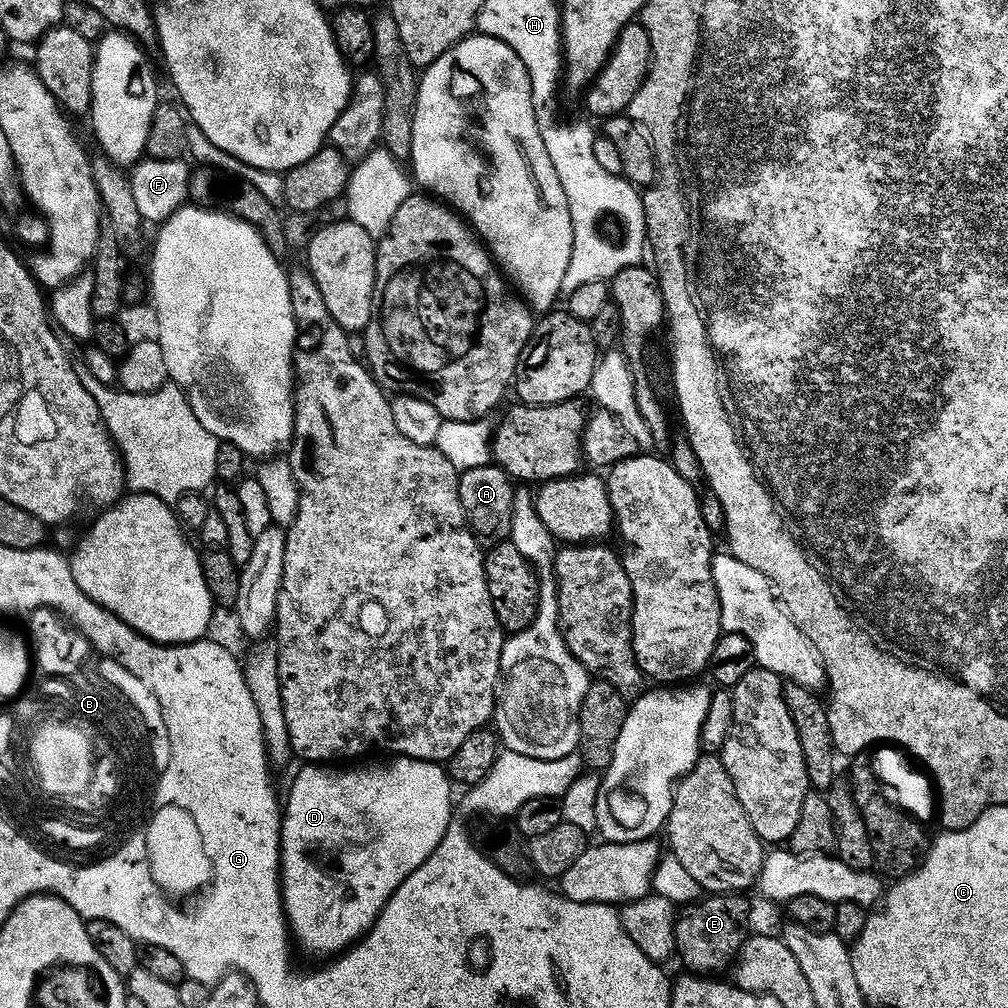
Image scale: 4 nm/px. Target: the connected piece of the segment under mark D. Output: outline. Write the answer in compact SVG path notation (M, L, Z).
M393 755L391 758L384 758L381 764L364 764L361 768L340 768L344 766L304 766L300 773L292 780L292 789L288 792L288 804L283 805L282 819L280 822L280 902L284 905L284 919L288 922L288 930L291 939L305 952L308 956L324 956L323 958L332 958L337 954L349 949L376 921L376 915L386 906L386 902L394 894L394 890L398 890L398 886L402 886L402 882L406 878L410 878L410 874L414 874L414 870L418 870L418 866L422 866L422 862L426 862L426 858L430 858L430 854L434 854L434 850L438 846L438 842L442 842L442 838L446 834L448 825L453 823L452 816L452 788L453 781L450 779L447 771L435 760L415 760L409 756Z

